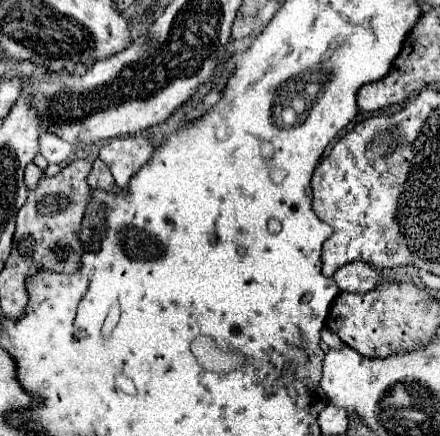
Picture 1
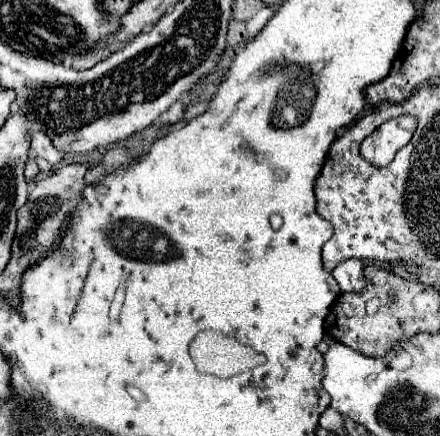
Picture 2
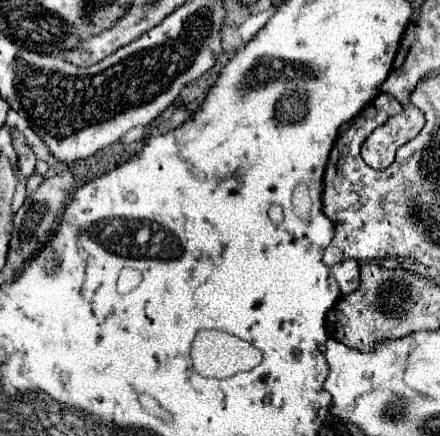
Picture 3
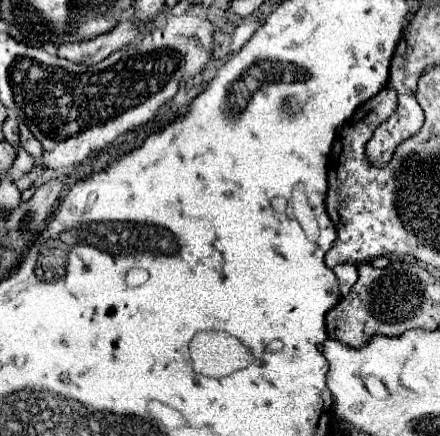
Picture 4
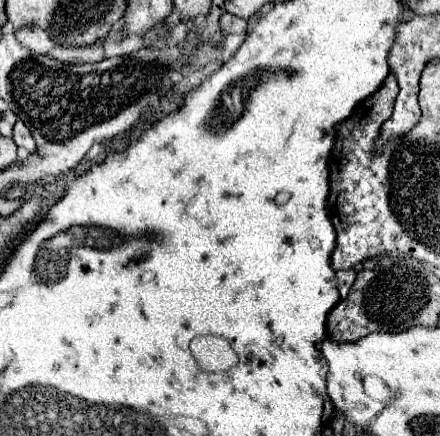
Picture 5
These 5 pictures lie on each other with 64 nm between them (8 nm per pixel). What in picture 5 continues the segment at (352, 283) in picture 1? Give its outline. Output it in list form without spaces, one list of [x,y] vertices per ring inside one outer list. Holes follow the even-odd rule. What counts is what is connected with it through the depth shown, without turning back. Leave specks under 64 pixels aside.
[[[348,268],[348,270],[336,272],[336,276],[338,276],[338,292],[340,292],[342,298],[346,298],[348,296],[348,290],[350,290],[354,278],[356,278],[356,272],[352,268]]]

